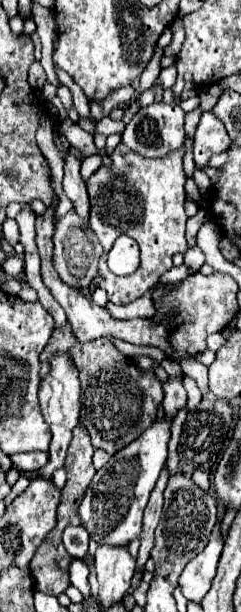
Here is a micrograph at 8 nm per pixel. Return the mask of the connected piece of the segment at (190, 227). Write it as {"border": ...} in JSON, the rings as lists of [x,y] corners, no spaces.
{"border":[[[199,210],[195,216],[191,216],[191,218],[187,220],[187,244],[189,244],[189,246],[195,244],[197,230],[199,230],[199,226],[201,226],[205,220],[207,220],[207,212],[205,212],[205,210]]]}

